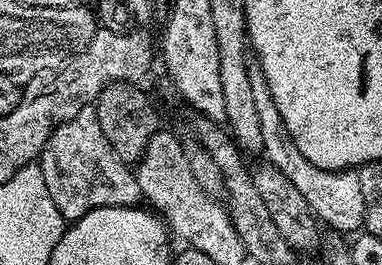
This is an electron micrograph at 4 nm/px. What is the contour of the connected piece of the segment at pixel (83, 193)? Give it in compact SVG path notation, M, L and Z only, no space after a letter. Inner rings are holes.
M95 105L83 107L74 118L60 124L52 132L38 163L46 181L46 190L49 191L54 206L57 206L58 212L62 214L65 221L77 220L84 217L90 210L110 205L135 207L143 199L135 171L129 166L129 163L122 161L108 142L108 138L100 127Z

